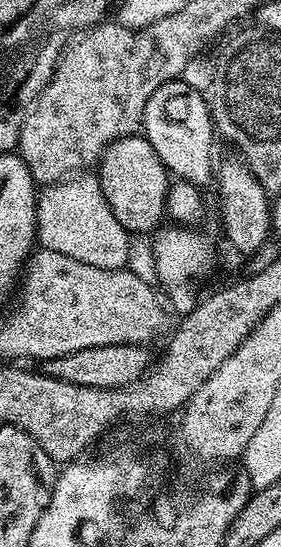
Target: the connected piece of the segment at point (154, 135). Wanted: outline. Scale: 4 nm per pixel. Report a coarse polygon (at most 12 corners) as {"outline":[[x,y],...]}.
{"outline":[[185,79],[147,100],[142,128],[167,173],[211,183],[210,106]]}

